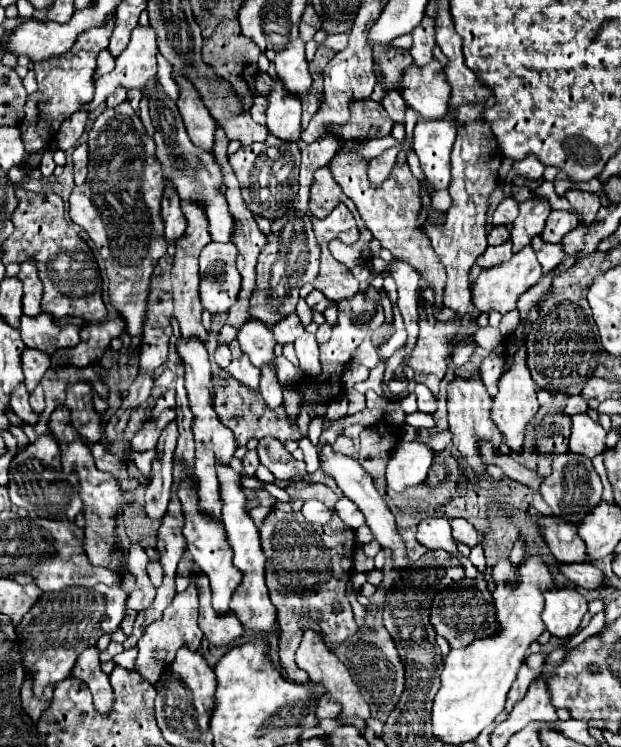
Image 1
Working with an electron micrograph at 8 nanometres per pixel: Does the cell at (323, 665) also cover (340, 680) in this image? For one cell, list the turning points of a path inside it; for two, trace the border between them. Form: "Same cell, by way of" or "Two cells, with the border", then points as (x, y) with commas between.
Same cell, by way of (332, 674)

